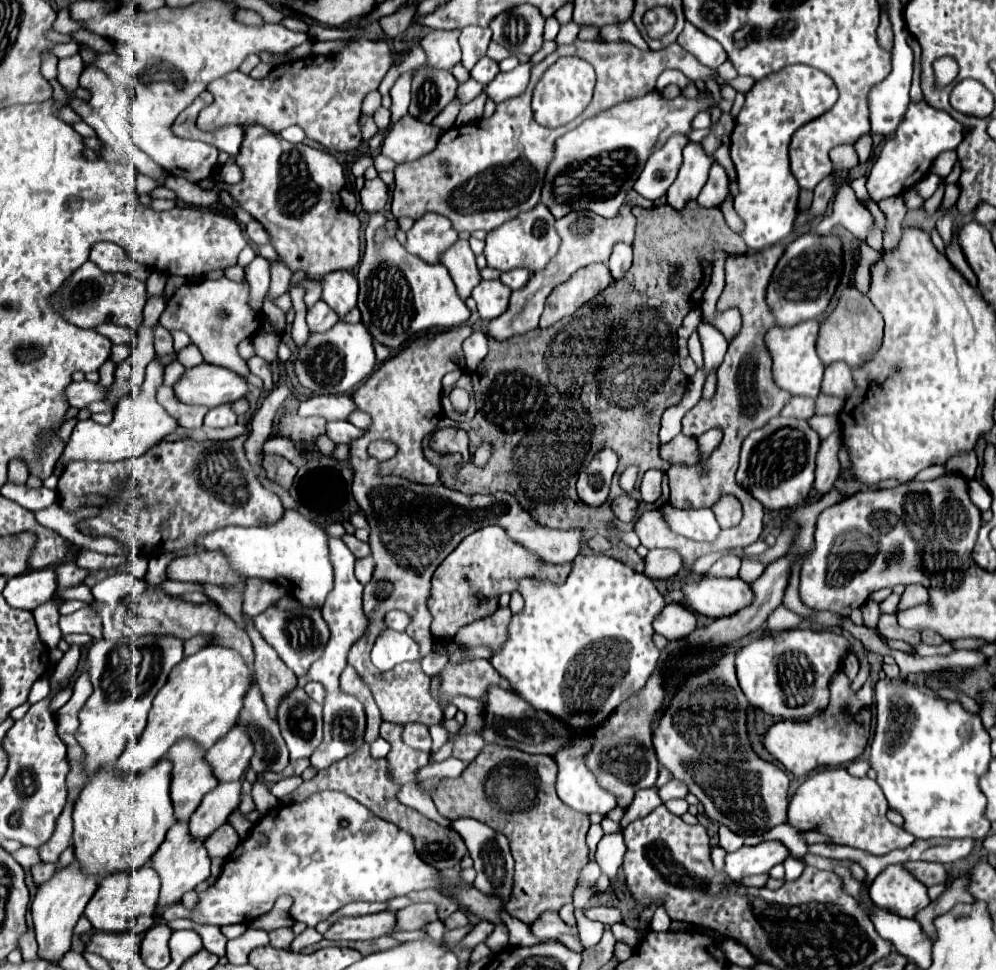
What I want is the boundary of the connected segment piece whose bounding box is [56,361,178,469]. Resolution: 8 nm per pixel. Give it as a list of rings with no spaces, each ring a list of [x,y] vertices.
[[[150,361],[146,367],[146,379],[142,383],[142,391],[138,397],[126,395],[118,403],[118,409],[114,413],[114,421],[110,425],[100,425],[92,419],[78,421],[74,427],[74,433],[70,435],[70,441],[62,453],[62,459],[58,461],[58,469],[64,469],[72,461],[124,461],[130,457],[140,457],[144,451],[148,451],[152,445],[156,445],[164,435],[172,433],[178,423],[172,419],[164,407],[156,401],[156,387],[162,383],[164,367],[156,361]]]

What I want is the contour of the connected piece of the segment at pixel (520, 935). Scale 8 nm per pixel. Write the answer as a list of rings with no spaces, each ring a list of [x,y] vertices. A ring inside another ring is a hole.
[[[504,915],[502,917],[508,931],[510,931],[510,945],[524,945],[524,947],[530,947],[530,945],[538,945],[538,943],[544,943],[544,941],[552,941],[552,939],[538,939],[532,935],[530,927],[526,923],[522,923],[520,919],[516,917],[510,917],[510,915]]]

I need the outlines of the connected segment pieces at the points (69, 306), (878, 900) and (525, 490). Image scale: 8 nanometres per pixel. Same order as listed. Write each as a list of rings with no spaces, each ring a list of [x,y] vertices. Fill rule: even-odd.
[[[86,261],[62,283],[56,295],[52,295],[52,305],[60,315],[64,315],[68,323],[78,325],[82,329],[92,329],[102,323],[114,323],[134,329],[136,335],[132,343],[112,347],[110,359],[119,364],[130,355],[132,347],[135,347],[138,341],[138,327],[142,319],[142,309],[146,305],[146,283],[124,273],[104,273],[92,261]]]
[[[902,863],[886,867],[870,885],[872,901],[890,913],[900,917],[914,917],[930,903],[926,885],[912,877]]]
[[[690,201],[682,211],[660,205],[652,209],[632,207],[632,213],[638,219],[634,263],[620,283],[614,283],[604,291],[606,307],[580,307],[576,313],[578,319],[570,315],[548,329],[534,329],[504,341],[488,337],[488,355],[472,373],[478,411],[470,423],[470,453],[474,453],[480,443],[488,441],[492,443],[492,457],[484,467],[476,467],[470,461],[462,469],[456,469],[456,459],[436,453],[436,467],[440,469],[440,483],[444,487],[470,495],[496,491],[510,493],[538,525],[552,529],[582,529],[586,541],[598,533],[606,533],[606,521],[614,519],[610,503],[588,507],[580,503],[574,489],[580,467],[588,463],[600,447],[612,447],[620,457],[616,479],[630,465],[636,465],[642,473],[646,473],[646,469],[670,469],[670,463],[664,463],[658,455],[660,417],[670,405],[682,401],[688,387],[688,377],[678,367],[678,355],[674,351],[676,329],[688,311],[702,299],[702,295],[694,295],[696,289],[704,281],[710,283],[714,249],[718,247],[728,255],[746,255],[748,249],[744,239],[730,231],[720,209],[702,209],[696,201]],[[674,265],[682,265],[682,283],[676,289],[668,285],[668,275]]]

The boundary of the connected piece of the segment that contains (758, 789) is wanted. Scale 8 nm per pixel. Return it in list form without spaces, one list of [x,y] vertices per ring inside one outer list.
[[[726,653],[714,667],[686,679],[674,699],[670,701],[666,713],[658,721],[654,729],[654,749],[662,767],[666,767],[676,779],[684,781],[690,787],[702,805],[706,815],[712,821],[726,825],[736,835],[764,835],[772,827],[786,823],[788,815],[788,775],[774,763],[764,761],[756,755],[748,741],[748,699],[742,693],[736,669],[734,669],[734,653]]]

